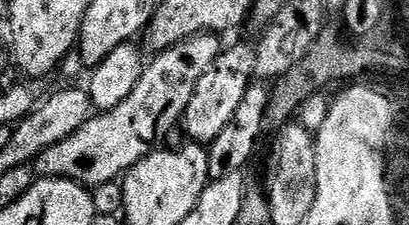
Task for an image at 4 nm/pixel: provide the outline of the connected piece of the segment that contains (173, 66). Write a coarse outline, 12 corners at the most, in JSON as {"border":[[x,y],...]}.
{"border":[[209,32],[143,69],[32,163],[93,188],[121,179],[183,121],[224,49]]}

